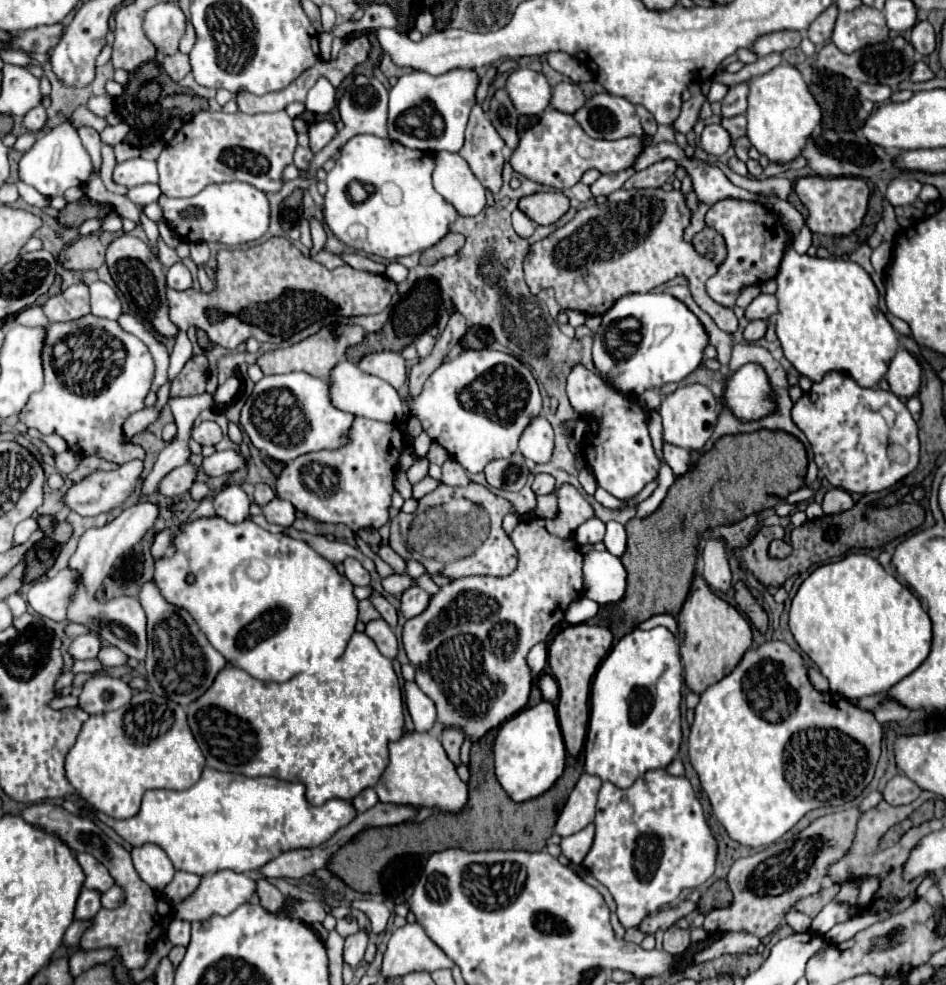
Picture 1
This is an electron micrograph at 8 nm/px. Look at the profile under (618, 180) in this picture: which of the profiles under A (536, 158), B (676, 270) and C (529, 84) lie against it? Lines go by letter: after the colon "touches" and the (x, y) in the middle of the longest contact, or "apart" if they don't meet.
A: touches (617, 171)
B: touches (615, 190)
C: apart

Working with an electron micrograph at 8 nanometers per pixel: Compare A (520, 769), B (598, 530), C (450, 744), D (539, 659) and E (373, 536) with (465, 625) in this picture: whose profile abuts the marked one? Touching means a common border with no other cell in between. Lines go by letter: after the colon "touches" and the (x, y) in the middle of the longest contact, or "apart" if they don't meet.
A: touches (512, 716)
B: touches (577, 528)
C: touches (459, 726)
D: touches (527, 655)
E: apart

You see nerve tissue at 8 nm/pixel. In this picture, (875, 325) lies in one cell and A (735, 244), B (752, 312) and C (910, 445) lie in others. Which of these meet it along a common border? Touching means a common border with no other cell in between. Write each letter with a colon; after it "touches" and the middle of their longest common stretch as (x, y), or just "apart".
A: touches (781, 259)
B: touches (777, 305)
C: touches (847, 376)

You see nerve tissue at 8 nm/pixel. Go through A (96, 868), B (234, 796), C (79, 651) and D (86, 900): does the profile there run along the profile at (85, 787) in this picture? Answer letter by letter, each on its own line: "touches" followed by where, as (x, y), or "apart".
A: apart
B: touches (143, 795)
C: apart
D: apart

